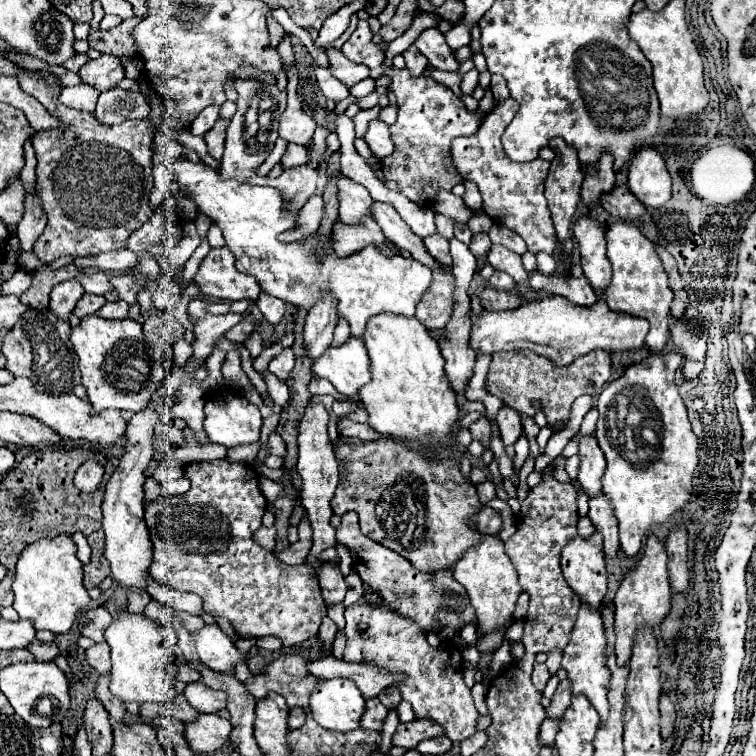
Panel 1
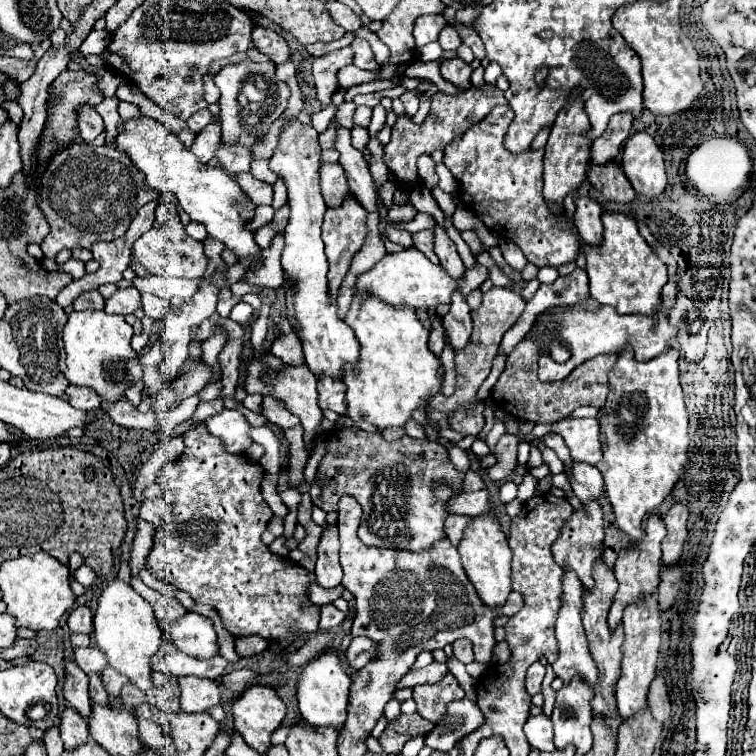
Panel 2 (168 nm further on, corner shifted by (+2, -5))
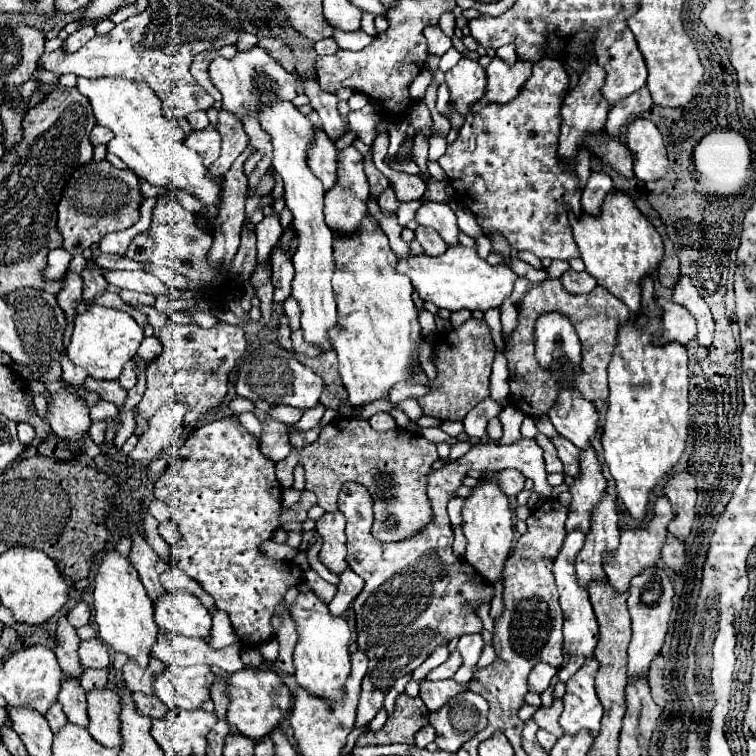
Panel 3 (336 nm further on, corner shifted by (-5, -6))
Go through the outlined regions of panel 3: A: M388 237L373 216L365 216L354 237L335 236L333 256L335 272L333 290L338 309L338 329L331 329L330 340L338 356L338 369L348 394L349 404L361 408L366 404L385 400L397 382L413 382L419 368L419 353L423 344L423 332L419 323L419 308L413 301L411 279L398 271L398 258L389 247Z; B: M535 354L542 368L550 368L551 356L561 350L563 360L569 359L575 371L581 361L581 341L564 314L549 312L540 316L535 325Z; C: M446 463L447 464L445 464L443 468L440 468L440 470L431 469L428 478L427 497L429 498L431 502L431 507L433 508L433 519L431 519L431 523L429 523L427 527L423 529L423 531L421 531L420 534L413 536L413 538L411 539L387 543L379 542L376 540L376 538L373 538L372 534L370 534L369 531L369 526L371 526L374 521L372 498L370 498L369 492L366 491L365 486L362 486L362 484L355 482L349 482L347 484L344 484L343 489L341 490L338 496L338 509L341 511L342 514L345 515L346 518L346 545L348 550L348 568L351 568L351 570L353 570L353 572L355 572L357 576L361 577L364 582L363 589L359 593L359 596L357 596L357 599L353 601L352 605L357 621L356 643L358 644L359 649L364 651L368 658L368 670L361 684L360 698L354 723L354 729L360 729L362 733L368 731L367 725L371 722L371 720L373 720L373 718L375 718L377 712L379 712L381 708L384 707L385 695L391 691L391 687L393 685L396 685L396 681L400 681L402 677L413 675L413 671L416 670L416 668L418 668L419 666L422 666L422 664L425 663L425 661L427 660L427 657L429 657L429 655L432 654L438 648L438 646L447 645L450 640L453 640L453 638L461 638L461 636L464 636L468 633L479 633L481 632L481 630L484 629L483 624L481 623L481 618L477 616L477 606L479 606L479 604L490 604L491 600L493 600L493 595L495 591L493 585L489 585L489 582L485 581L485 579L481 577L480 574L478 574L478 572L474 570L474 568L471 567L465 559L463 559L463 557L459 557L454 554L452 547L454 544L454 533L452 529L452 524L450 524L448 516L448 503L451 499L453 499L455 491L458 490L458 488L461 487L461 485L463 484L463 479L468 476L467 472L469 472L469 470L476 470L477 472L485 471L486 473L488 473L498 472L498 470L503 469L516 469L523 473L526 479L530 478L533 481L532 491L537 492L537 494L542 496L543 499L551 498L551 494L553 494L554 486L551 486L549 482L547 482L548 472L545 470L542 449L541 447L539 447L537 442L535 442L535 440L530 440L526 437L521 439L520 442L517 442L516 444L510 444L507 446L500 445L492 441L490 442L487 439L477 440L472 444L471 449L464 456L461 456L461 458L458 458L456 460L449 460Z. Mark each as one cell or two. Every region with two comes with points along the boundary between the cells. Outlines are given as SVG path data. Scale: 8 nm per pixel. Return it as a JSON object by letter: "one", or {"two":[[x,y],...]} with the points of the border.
{"A":"one","B":"one","C":"one"}

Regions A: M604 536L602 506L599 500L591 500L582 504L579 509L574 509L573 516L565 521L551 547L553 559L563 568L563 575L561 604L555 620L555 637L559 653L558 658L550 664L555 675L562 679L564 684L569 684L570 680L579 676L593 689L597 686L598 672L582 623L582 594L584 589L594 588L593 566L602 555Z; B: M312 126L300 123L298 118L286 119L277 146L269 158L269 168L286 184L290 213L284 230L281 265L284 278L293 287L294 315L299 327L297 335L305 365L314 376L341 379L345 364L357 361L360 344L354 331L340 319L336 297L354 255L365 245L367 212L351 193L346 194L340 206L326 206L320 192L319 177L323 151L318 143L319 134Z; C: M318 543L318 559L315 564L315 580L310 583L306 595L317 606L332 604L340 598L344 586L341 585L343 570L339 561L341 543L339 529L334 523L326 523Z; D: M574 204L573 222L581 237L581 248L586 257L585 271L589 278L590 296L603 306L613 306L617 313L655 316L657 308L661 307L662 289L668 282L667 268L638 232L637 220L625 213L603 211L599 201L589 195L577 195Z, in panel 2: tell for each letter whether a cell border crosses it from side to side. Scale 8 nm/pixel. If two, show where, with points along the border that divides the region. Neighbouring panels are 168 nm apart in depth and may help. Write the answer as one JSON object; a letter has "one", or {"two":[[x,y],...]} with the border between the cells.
{"A":{"two":[[563,568],[565,566],[568,567],[585,588]]},"B":{"two":[[327,207],[322,217],[320,235],[328,263],[326,287],[329,297],[335,302]]},"C":{"two":[[314,580],[325,588],[340,585]]},"D":{"two":[[603,211],[600,215],[602,224],[601,240],[598,243],[582,243]]}}

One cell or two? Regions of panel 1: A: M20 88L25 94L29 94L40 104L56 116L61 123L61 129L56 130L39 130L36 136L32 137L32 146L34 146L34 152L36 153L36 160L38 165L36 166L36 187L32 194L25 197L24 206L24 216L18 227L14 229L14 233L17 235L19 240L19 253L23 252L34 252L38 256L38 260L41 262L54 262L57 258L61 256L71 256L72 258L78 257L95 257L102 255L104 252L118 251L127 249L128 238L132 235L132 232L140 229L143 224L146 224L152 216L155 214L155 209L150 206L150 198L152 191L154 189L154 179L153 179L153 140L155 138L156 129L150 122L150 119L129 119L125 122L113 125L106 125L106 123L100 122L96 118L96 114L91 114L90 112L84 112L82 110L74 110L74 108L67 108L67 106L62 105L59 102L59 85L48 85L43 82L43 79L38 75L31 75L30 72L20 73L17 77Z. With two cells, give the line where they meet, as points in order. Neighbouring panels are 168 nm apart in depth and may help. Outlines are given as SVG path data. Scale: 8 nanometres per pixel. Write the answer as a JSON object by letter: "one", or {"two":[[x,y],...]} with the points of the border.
{"A":{"two":[[34,192],[45,215],[46,223],[45,228],[33,244],[33,250]]}}

